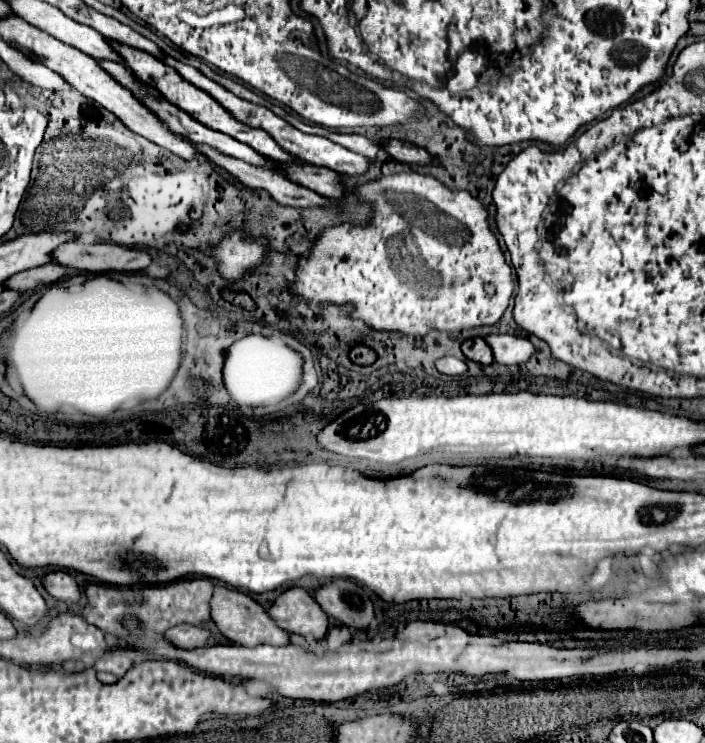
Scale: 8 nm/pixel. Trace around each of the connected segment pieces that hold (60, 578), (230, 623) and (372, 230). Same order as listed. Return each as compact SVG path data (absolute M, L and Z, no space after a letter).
M62 570L56 572L48 572L42 576L42 586L46 588L46 592L50 596L54 596L56 600L64 600L64 602L76 602L80 598L80 590L76 580Z
M214 586L214 594L210 600L210 614L216 622L218 630L236 644L242 646L258 646L258 644L272 644L272 646L284 646L288 644L288 634L270 618L270 614L250 596L246 596L240 590L226 588L226 586Z
M398 172L370 180L356 188L354 196L372 204L370 224L352 226L344 222L324 228L314 238L308 256L298 254L296 278L288 284L294 298L306 300L316 316L322 316L322 306L328 302L336 306L350 304L352 320L362 320L378 332L400 332L404 336L424 336L430 330L462 332L496 324L502 318L514 290L512 270L490 230L486 206L468 190L450 190L440 180L418 172Z

